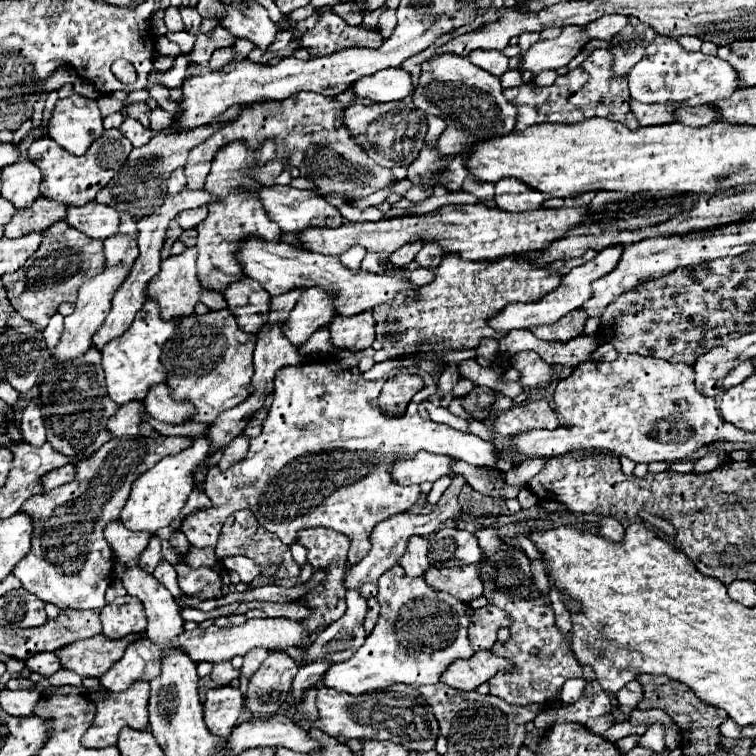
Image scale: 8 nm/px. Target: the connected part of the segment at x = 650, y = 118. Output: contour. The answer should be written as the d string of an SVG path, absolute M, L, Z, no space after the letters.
M630 100L630 108L638 116L640 126L660 126L660 124L676 122L674 118L676 108L670 108L666 104L642 104L636 100Z

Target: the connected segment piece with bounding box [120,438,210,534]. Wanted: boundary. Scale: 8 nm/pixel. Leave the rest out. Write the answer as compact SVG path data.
M196 438L190 448L182 450L176 456L162 458L154 468L144 472L134 482L130 498L128 498L126 506L122 508L122 514L120 514L122 524L132 532L142 530L142 532L150 532L150 534L154 534L156 530L160 530L164 526L170 526L170 522L184 508L184 504L186 504L186 500L188 500L188 496L190 496L190 492L194 488L192 470L208 456L208 452L210 452L208 438Z

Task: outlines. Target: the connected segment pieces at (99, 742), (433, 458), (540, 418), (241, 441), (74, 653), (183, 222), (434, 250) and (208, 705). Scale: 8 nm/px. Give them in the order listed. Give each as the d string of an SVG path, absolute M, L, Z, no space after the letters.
M134 682L124 692L114 692L110 698L98 700L94 694L90 696L96 702L96 718L94 724L88 728L88 732L82 736L82 746L86 748L108 748L116 746L118 734L124 726L130 726L134 730L146 730L148 728L148 696L150 696L150 684L148 682Z
M416 452L414 456L402 456L402 460L394 460L394 468L390 468L390 474L394 476L394 482L408 486L408 484L422 484L422 482L434 482L446 474L450 474L450 456L438 456L430 452Z
M530 400L524 406L514 406L494 422L494 430L502 436L516 436L534 428L558 428L556 412L546 400Z
M240 434L238 438L234 438L234 440L232 440L232 444L224 450L224 454L222 454L220 462L218 462L218 468L220 468L220 470L228 470L230 466L234 466L238 460L242 460L242 458L246 456L248 446L250 446L248 436Z
M98 634L88 640L78 640L68 644L56 652L62 668L80 674L82 678L100 678L116 660L122 658L126 644L130 644L134 636L126 636L120 640L108 640L106 636Z
M200 206L196 210L184 210L176 216L176 222L180 224L180 228L184 230L190 230L190 228L196 228L208 214L208 208L206 206Z
M428 242L428 244L422 246L422 250L418 252L418 256L416 256L414 260L416 260L416 264L422 266L422 268L436 268L436 266L440 264L442 256L444 256L442 248L440 248L438 244Z
M222 686L208 690L206 702L204 702L204 722L208 730L216 736L228 738L232 728L236 726L238 714L242 710L244 696L238 688Z

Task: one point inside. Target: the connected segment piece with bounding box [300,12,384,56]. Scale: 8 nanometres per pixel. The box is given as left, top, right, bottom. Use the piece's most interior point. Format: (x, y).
(331, 34)

